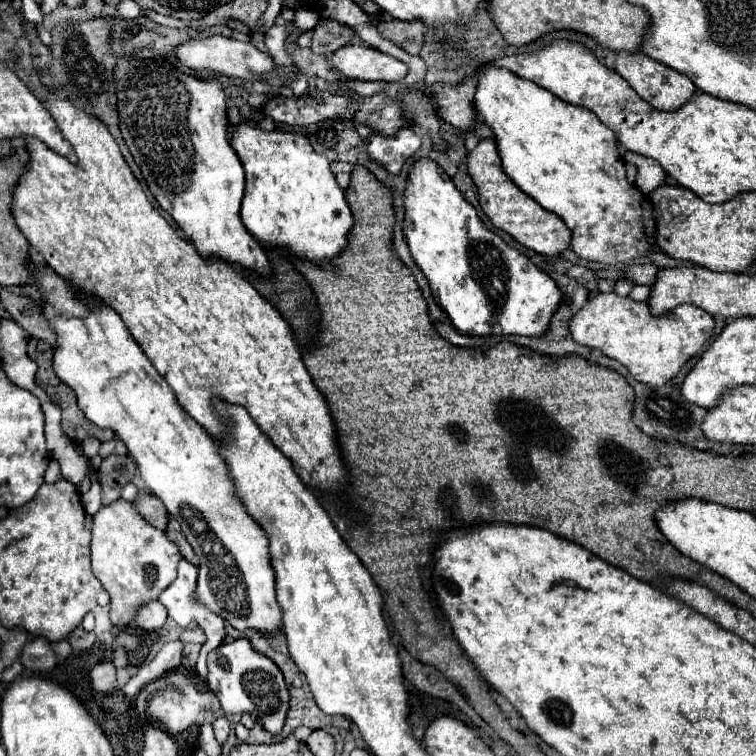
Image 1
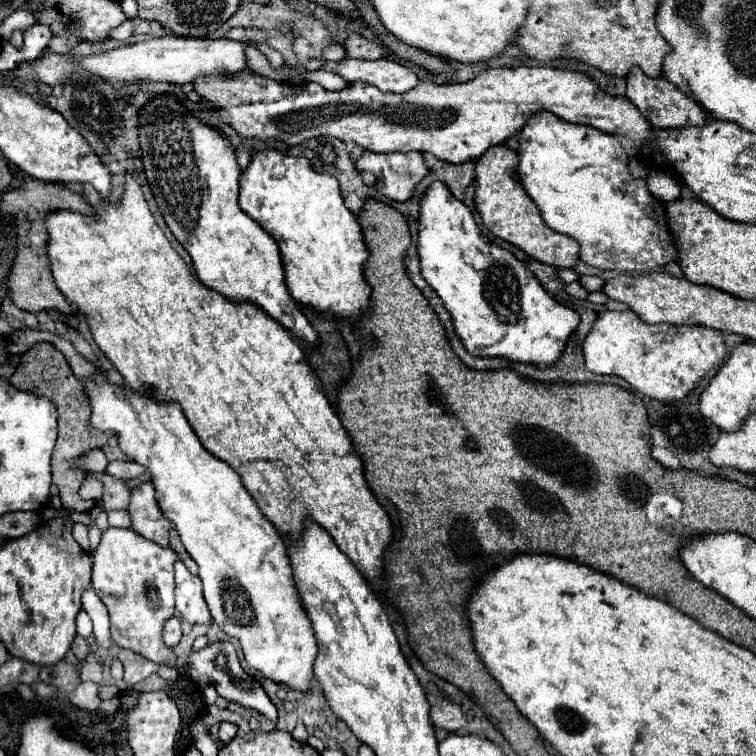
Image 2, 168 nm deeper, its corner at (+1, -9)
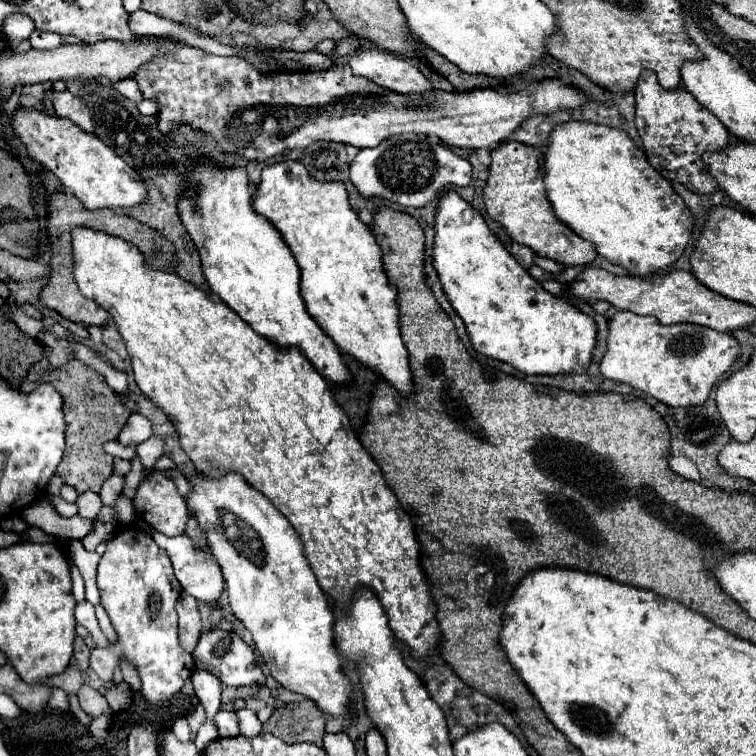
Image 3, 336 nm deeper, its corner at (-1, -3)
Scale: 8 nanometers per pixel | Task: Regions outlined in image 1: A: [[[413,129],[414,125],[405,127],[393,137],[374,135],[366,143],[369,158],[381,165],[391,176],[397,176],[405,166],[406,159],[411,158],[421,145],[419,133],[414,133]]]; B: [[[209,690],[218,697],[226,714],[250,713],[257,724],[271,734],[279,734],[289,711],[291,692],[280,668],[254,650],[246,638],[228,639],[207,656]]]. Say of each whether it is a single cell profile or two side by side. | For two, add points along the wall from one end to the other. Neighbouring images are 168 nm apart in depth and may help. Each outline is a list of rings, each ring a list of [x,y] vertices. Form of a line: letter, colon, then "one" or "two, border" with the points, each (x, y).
A: one
B: one

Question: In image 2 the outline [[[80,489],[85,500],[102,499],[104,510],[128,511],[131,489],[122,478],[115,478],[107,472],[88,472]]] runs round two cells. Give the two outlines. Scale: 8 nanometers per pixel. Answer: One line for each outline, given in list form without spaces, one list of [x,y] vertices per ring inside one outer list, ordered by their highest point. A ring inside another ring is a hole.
[[[88,472],[86,475],[86,480],[94,479],[101,482],[103,486],[102,501],[106,512],[111,510],[128,511],[131,489],[125,480],[115,478],[107,472]]]
[[[85,479],[82,484],[83,485],[80,489],[80,496],[82,496],[85,500],[95,501],[96,499],[102,499],[103,486],[101,482],[94,479]]]

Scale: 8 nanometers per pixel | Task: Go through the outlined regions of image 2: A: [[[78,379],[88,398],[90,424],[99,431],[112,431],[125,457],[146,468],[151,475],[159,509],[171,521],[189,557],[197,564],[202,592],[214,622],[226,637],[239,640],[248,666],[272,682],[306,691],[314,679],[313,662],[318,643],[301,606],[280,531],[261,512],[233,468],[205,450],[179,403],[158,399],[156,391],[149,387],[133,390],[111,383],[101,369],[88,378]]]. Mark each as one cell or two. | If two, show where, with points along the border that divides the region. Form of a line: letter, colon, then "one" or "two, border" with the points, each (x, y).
A: one

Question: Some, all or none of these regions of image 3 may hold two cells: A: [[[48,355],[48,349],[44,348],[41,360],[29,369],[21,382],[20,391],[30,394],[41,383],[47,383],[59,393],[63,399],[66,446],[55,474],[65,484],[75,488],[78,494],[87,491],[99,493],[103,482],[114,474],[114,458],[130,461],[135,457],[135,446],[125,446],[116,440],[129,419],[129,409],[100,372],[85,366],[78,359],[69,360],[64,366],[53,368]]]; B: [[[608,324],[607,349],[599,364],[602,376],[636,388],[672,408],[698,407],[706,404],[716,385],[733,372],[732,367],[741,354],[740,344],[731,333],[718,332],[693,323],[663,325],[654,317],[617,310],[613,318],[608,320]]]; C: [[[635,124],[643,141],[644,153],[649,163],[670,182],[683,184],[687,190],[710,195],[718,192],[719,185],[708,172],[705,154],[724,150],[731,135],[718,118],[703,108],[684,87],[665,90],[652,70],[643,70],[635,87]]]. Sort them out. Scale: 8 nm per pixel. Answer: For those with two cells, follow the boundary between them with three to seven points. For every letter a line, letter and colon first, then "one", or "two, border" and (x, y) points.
A: two, border (115, 439), (109, 440), (103, 446), (103, 449), (114, 457)
B: one
C: one

